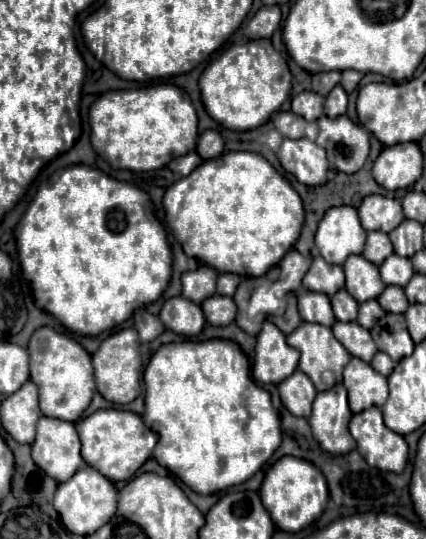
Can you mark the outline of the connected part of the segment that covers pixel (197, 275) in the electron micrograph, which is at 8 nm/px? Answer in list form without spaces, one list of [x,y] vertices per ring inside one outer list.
[[[200,265],[194,271],[182,273],[182,297],[202,303],[206,297],[216,293],[214,291],[216,279],[218,279],[218,271],[212,269],[210,265]]]

